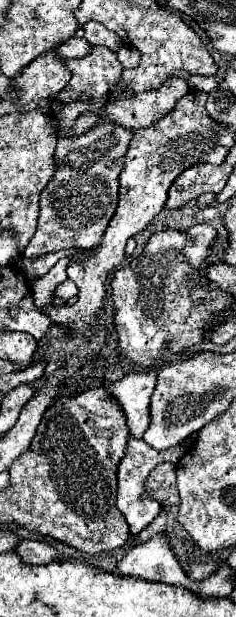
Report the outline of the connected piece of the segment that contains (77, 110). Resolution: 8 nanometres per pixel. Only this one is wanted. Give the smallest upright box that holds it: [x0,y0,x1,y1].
[52,47,122,129]

